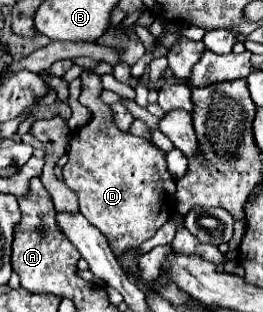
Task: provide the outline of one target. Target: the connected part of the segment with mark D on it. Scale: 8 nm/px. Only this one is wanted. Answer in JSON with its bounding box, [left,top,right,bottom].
[62,71,176,253]

